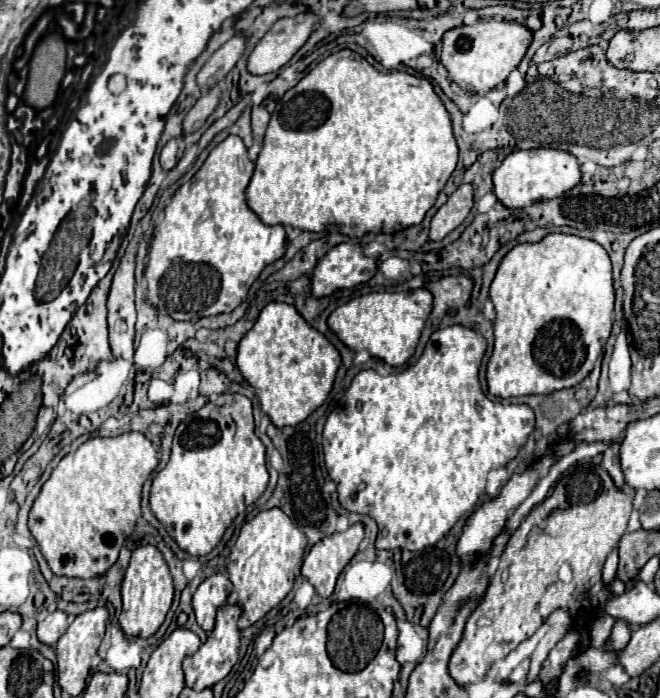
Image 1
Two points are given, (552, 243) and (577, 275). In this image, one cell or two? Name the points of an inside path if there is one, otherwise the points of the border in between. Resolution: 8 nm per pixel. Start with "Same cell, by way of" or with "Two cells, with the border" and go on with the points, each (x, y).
Same cell, by way of (562, 260)

